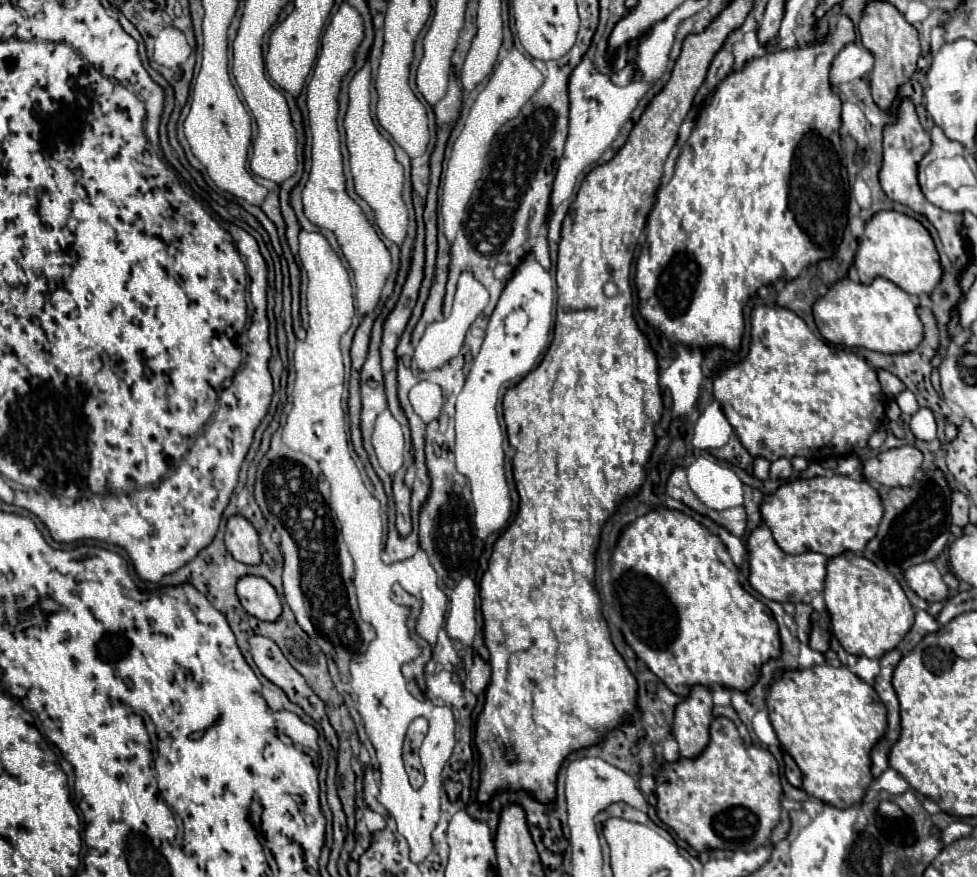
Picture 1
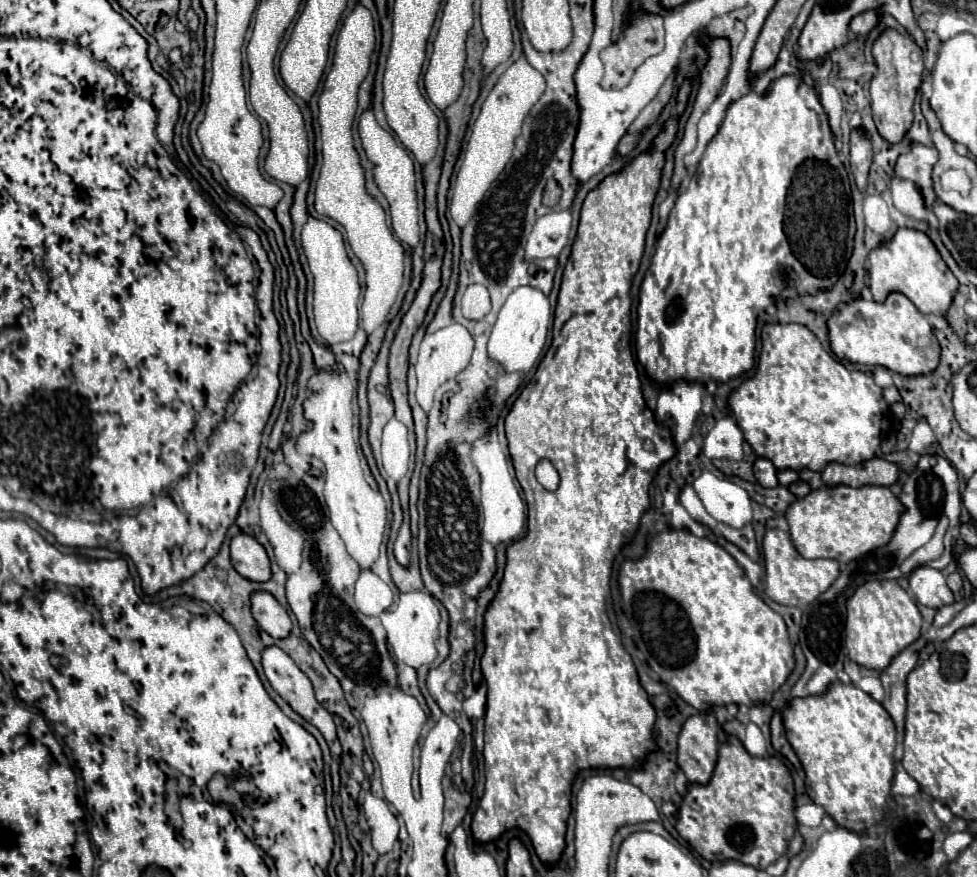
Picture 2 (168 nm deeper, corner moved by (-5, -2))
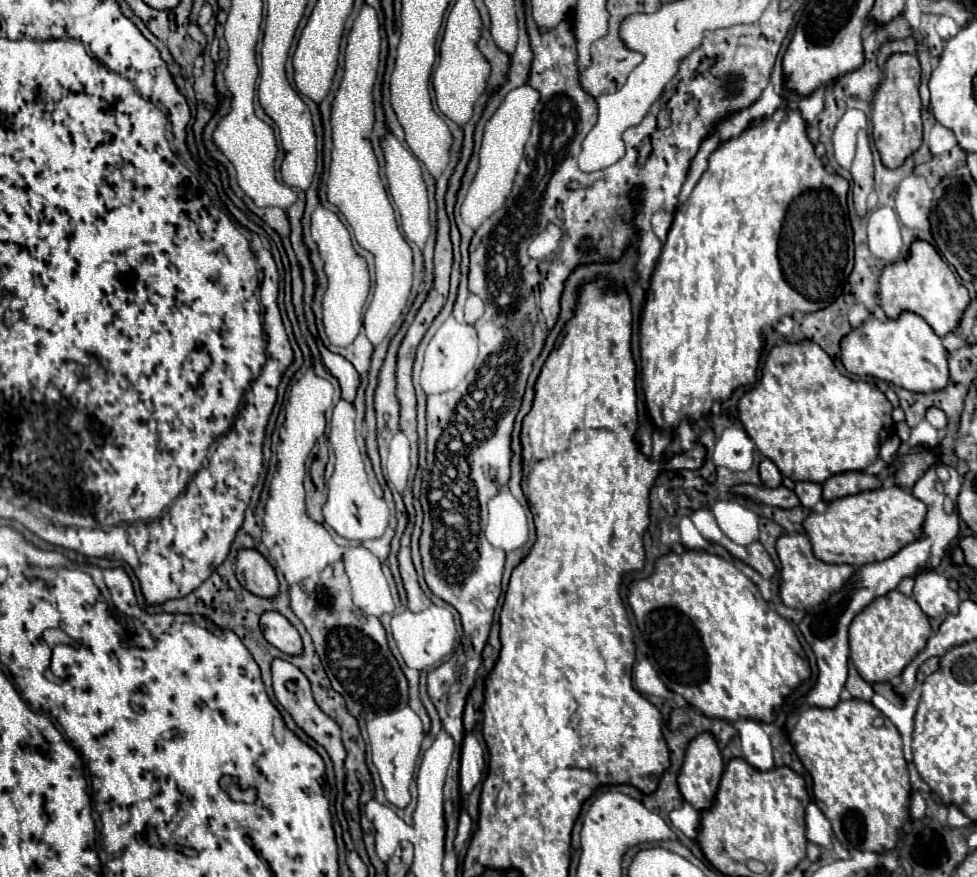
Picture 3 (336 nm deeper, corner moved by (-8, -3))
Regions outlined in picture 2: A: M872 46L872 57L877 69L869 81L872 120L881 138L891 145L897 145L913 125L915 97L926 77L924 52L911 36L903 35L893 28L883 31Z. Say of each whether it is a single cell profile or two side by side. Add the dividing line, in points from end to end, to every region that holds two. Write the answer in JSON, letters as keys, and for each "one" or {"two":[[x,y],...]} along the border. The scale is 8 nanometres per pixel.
{"A":"one"}

